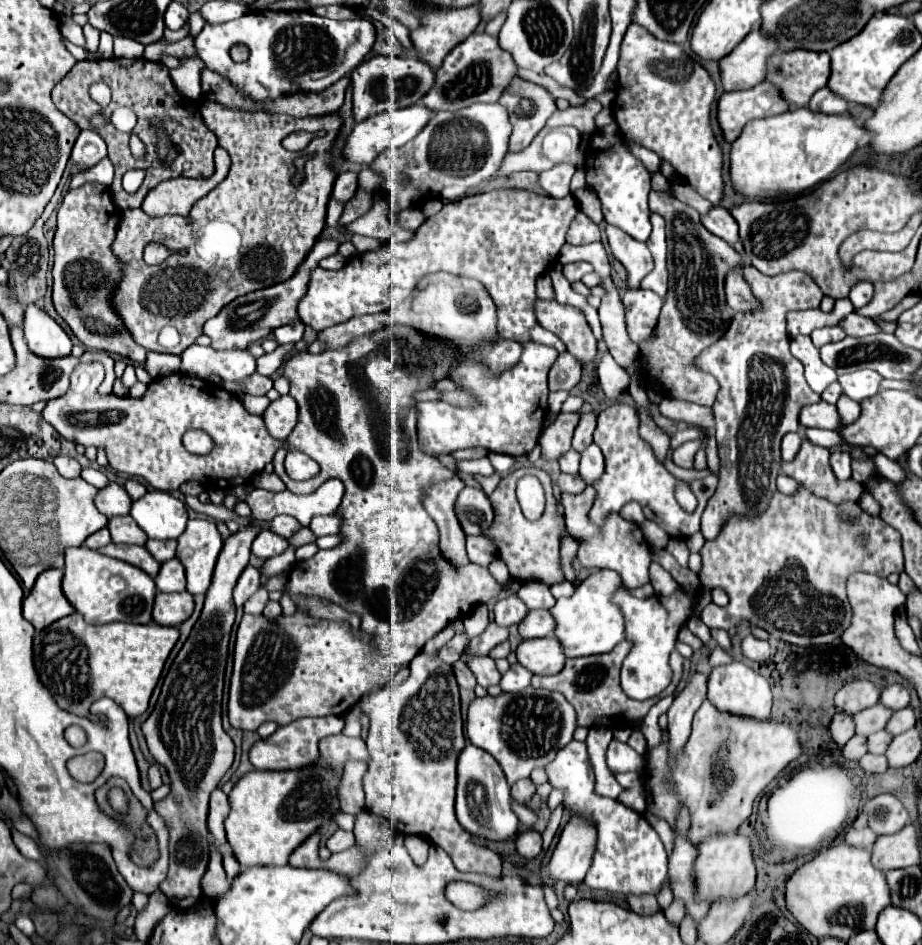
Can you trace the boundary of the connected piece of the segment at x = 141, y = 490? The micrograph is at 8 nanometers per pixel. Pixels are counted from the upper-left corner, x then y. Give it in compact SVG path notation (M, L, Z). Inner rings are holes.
M128 479L126 483L124 483L124 489L126 489L126 493L130 495L130 499L132 501L136 501L136 499L140 499L140 497L144 497L146 495L146 485L142 485L140 481L136 481L136 479Z

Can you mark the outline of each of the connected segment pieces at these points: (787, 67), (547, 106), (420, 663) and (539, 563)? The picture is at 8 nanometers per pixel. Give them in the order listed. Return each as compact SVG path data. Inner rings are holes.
M798 49L790 53L776 53L766 63L766 81L770 81L782 93L782 97L786 97L786 101L790 101L790 105L798 109L806 107L810 97L818 89L826 87L828 77L830 77L830 55L828 53L814 53L814 51Z
M514 77L498 99L500 105L508 109L512 135L508 149L522 151L526 149L538 131L546 125L548 117L556 111L554 97L540 85Z
M450 627L442 629L436 637L432 637L422 653L414 657L410 663L410 675L404 683L398 683L390 689L378 689L360 701L360 711L368 715L370 729L366 737L366 747L370 751L370 765L362 777L362 787L366 795L366 809L380 817L390 819L394 829L404 835L422 835L430 843L442 847L454 861L458 871L476 871L488 875L500 875L502 861L488 847L472 843L470 833L466 833L454 815L454 795L456 795L456 761L458 753L464 749L466 739L462 733L462 717L460 717L460 695L454 673L450 665L444 661L432 659L426 653L436 653L444 643L454 637Z
M522 467L508 473L508 476L501 479L495 491L489 496L493 511L494 521L490 529L486 529L486 537L492 539L496 547L496 555L508 565L510 575L516 581L540 581L546 585L552 585L556 581L564 581L564 575L560 571L560 538L562 532L568 533L564 525L564 517L558 513L556 499L552 495L552 485L550 485L550 475L542 469L536 467ZM522 475L536 475L546 491L546 511L540 519L529 521L524 517L516 496L516 486L518 479Z

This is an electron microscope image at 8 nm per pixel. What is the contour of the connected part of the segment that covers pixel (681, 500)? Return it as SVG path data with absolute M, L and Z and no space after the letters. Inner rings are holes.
M678 481L676 483L676 501L688 513L692 513L696 509L696 497L690 491L690 485L686 481Z

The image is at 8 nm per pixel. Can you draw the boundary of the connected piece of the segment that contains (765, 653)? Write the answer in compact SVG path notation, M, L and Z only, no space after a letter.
M746 635L742 639L742 653L752 661L766 661L770 657L770 643L764 639L756 639L754 635Z

